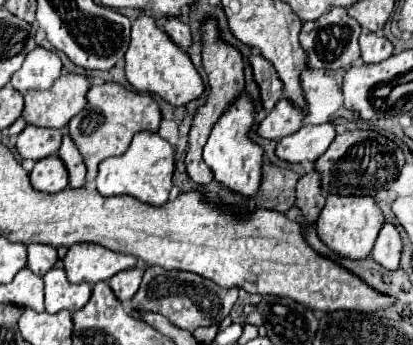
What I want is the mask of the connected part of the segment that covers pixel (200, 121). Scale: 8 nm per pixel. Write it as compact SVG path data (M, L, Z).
M206 21L204 25L204 53L202 53L202 63L204 63L204 71L208 75L208 81L210 81L210 95L208 95L208 101L204 107L198 109L198 115L194 117L194 125L192 125L192 131L190 131L190 151L184 159L186 163L186 173L188 177L198 183L198 185L208 185L212 183L212 171L210 167L206 167L204 159L202 159L202 147L206 145L206 139L214 127L214 123L226 113L226 109L230 107L230 103L234 103L236 97L242 95L244 91L244 65L242 65L242 55L230 47L228 43L220 41L220 35L218 35L218 27L216 27L216 21Z

